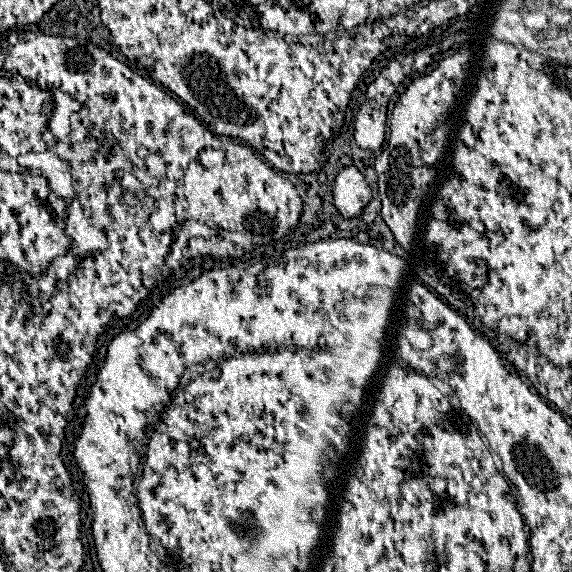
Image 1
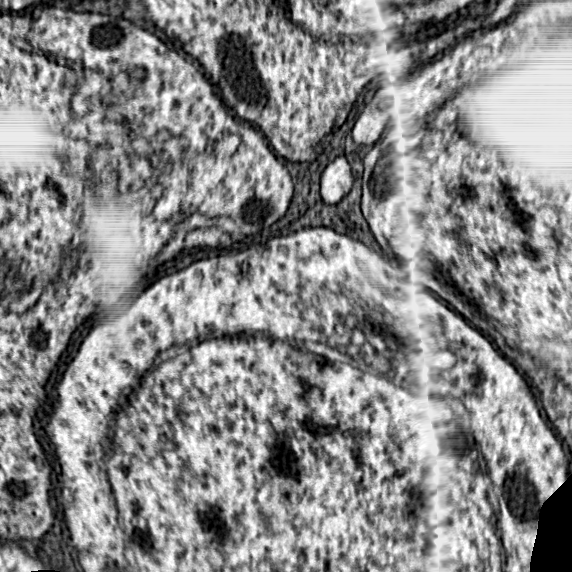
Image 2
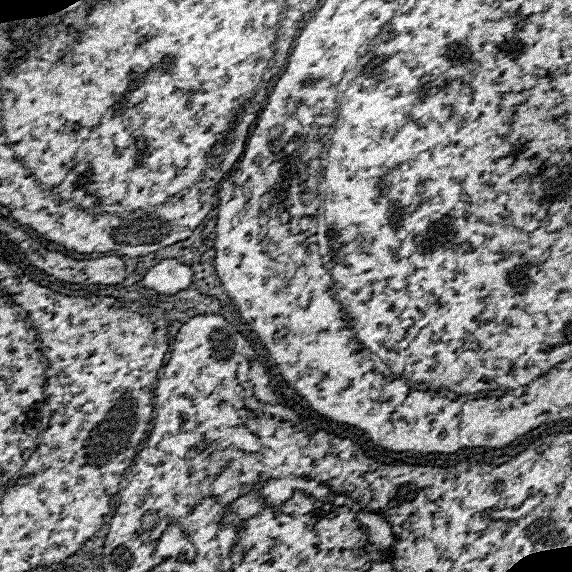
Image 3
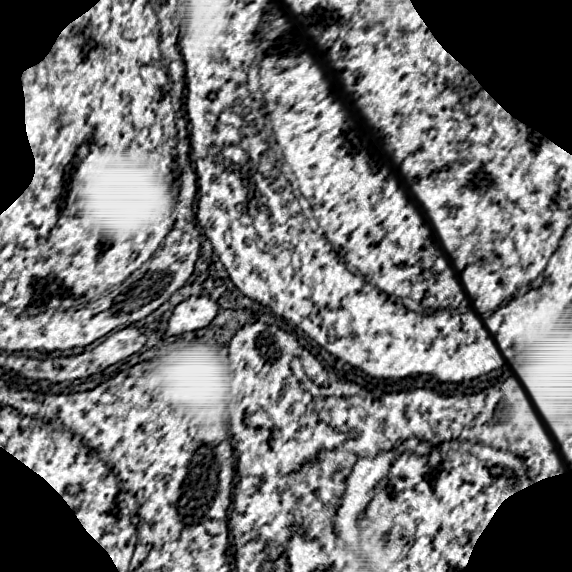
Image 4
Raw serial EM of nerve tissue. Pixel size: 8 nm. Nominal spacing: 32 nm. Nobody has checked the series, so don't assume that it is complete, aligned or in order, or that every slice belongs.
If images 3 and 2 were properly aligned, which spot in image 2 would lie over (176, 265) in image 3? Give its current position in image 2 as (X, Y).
(342, 190)

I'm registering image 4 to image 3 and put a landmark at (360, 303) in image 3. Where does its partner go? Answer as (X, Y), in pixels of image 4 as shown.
(367, 254)

